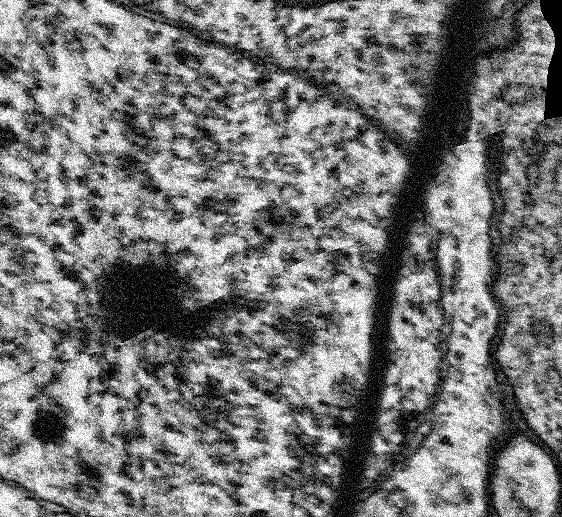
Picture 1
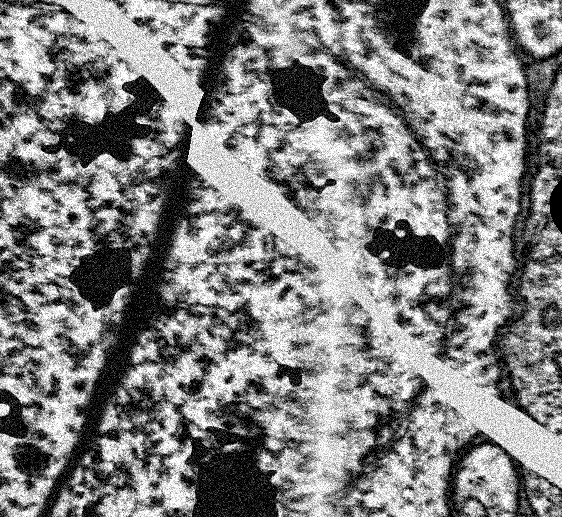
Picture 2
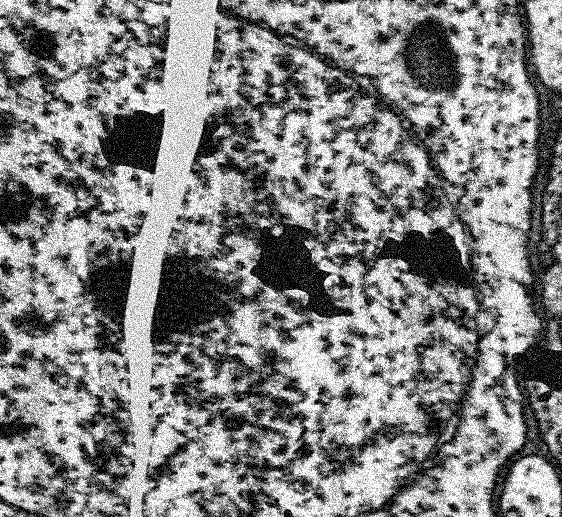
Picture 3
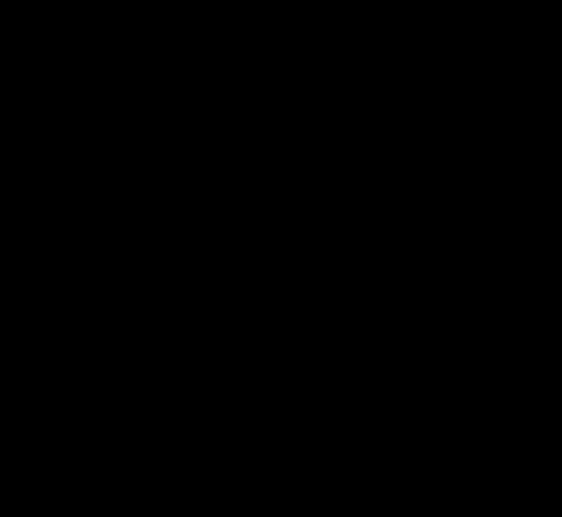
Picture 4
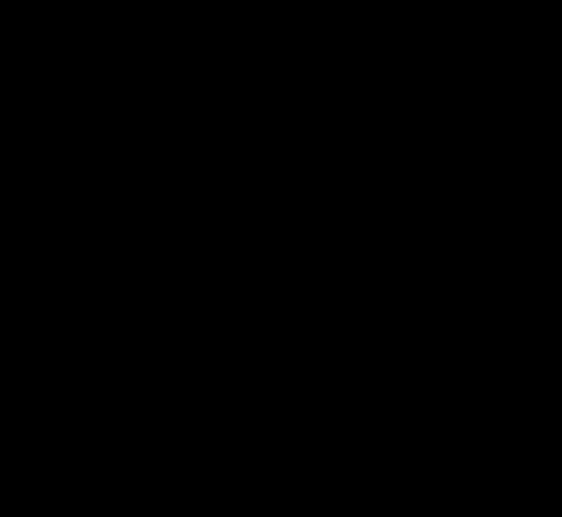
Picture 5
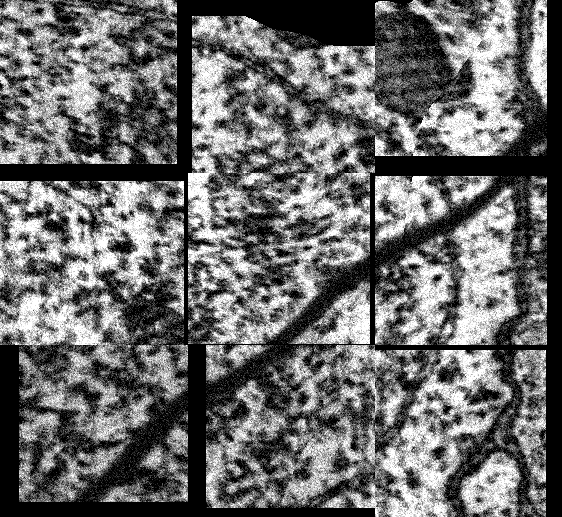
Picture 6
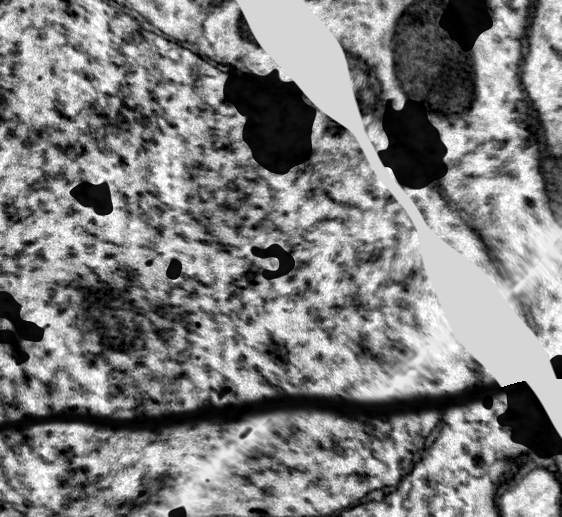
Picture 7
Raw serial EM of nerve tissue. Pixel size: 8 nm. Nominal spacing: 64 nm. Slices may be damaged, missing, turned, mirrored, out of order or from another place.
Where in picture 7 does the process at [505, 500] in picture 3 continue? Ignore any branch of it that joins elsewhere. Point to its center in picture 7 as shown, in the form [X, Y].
[530, 516]

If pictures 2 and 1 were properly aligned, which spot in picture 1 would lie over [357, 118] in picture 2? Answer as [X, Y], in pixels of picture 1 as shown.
[377, 175]

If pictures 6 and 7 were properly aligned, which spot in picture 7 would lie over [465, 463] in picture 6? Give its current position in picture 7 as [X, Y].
[502, 473]

